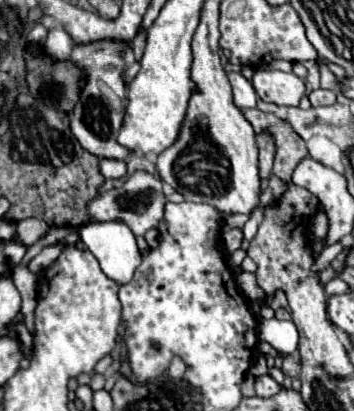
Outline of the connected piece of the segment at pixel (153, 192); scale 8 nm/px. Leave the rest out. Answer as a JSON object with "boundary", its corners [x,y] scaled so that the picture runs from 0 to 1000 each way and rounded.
{"boundary":[[[384,418],[350,443],[345,457],[322,457],[299,472],[277,472],[277,482],[266,482],[249,496],[249,521],[260,540],[311,540],[339,530],[379,564],[379,574],[407,574],[424,555],[441,555],[446,540],[458,535],[463,496],[469,482],[458,472],[452,438],[418,418]]]}

